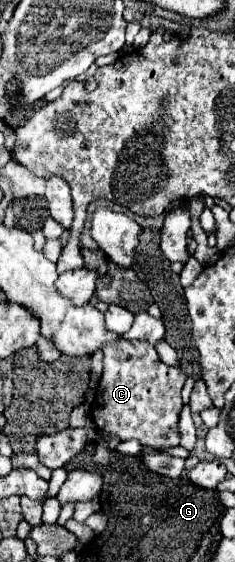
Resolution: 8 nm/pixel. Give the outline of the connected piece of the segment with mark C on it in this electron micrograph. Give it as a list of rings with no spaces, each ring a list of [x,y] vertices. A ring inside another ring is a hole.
[[[118,341],[102,347],[104,351],[104,373],[100,379],[100,387],[96,393],[96,403],[92,405],[92,419],[100,433],[116,435],[118,439],[138,439],[148,447],[174,447],[180,443],[178,439],[178,413],[182,409],[180,391],[184,387],[184,373],[178,367],[170,367],[160,361],[154,345],[142,341]]]

